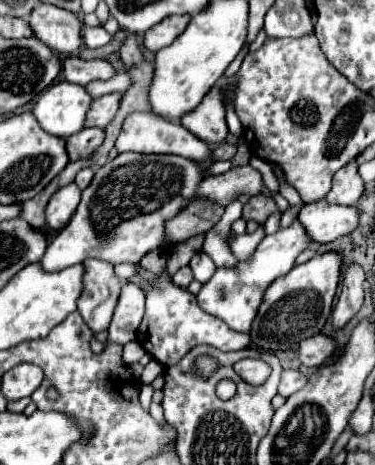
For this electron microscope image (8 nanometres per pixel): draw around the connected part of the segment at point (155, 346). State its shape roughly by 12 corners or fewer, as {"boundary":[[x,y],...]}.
{"boundary":[[164,273],[146,293],[138,343],[162,365],[250,337],[200,309]]}

